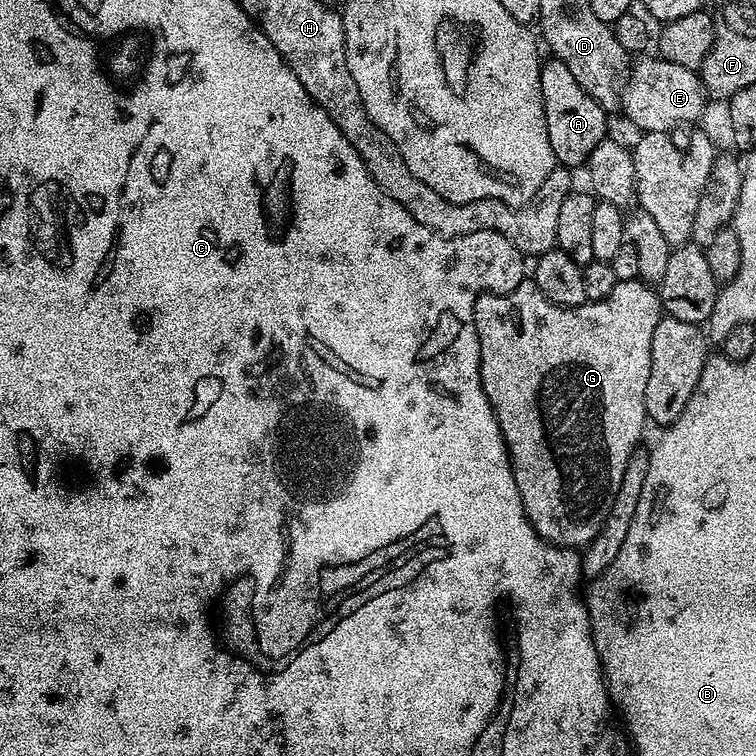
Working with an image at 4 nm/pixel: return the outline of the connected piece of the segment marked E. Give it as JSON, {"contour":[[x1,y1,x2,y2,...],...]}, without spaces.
{"contour":[[648,54,631,65,620,90,620,108,624,116,645,132,667,132,692,124,704,112,706,93,704,84,693,69,678,66,678,62,661,60,659,55]]}

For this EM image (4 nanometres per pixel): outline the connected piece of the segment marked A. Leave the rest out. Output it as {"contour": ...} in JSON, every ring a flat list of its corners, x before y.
{"contour":[[548,58,540,65,540,81,542,82,542,102,546,110,546,130,550,134,550,146,556,155,557,165,569,170,576,170,576,167,587,165,589,154,599,146,609,135,608,120,609,113,604,107,570,74,566,62,555,58]]}

